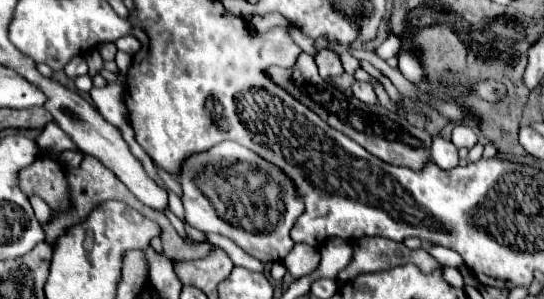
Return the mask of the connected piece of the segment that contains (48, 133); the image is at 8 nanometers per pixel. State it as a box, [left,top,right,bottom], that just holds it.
[35,123,77,151]

